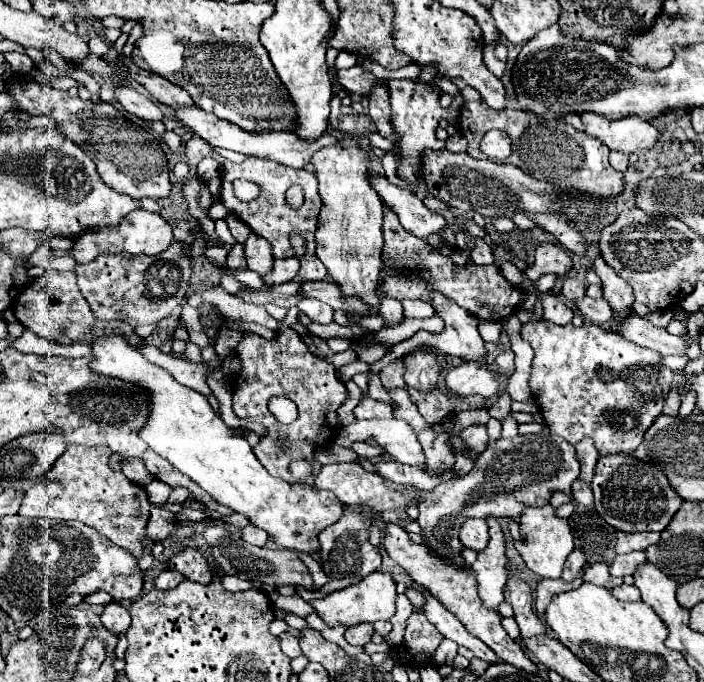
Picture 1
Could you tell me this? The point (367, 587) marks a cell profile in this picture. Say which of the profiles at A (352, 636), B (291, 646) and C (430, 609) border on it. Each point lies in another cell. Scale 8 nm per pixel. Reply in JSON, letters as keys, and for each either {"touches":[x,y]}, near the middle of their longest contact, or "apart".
{"A":{"touches":[360,622]},"B":"apart","C":"apart"}

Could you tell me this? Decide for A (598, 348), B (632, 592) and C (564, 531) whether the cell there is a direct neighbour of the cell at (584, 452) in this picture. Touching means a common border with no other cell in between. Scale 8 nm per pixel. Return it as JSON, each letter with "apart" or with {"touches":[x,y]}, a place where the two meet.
{"A":{"touches":[591,441]},"B":"apart","C":"apart"}

